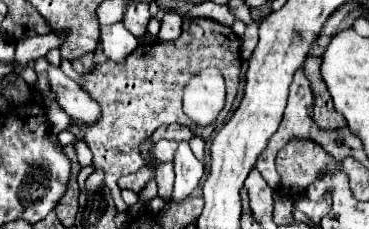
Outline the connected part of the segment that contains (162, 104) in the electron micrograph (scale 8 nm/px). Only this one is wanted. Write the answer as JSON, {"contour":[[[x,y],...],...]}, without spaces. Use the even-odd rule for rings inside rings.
{"contour":[[[182,16],[182,34],[178,40],[174,42],[158,40],[150,44],[140,44],[126,58],[124,64],[106,60],[104,64],[94,66],[90,72],[80,74],[80,78],[82,78],[82,90],[88,92],[88,96],[92,96],[92,100],[100,104],[100,118],[92,124],[72,118],[70,122],[80,130],[84,130],[84,140],[94,156],[92,158],[94,168],[104,170],[104,184],[108,184],[116,208],[120,212],[126,212],[128,206],[120,198],[120,188],[116,182],[120,176],[132,174],[144,166],[140,144],[146,138],[150,138],[150,134],[156,128],[168,124],[180,124],[188,126],[194,132],[194,136],[208,140],[214,134],[214,128],[218,128],[224,122],[240,84],[240,38],[228,26],[216,20]],[[210,66],[218,68],[226,80],[226,90],[228,90],[226,104],[214,124],[198,128],[182,112],[182,94],[186,82],[194,78],[200,70]]]}

